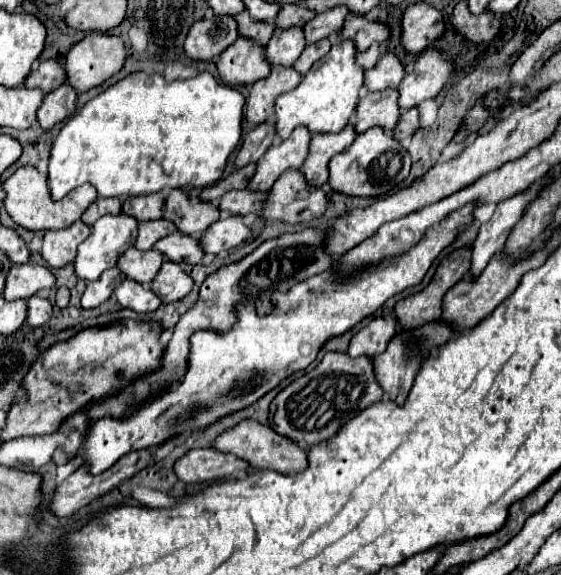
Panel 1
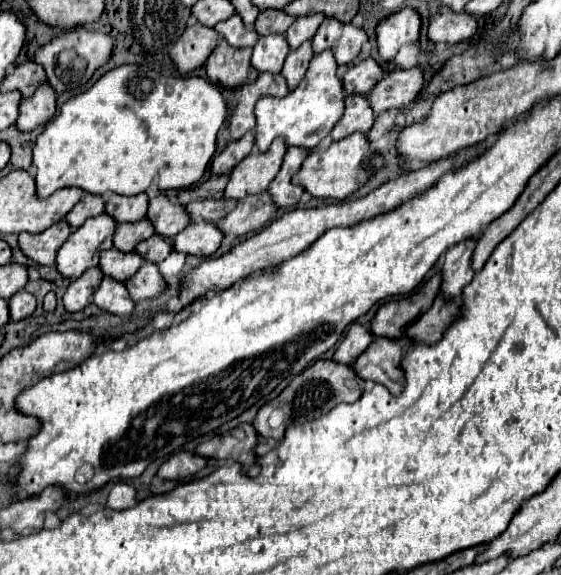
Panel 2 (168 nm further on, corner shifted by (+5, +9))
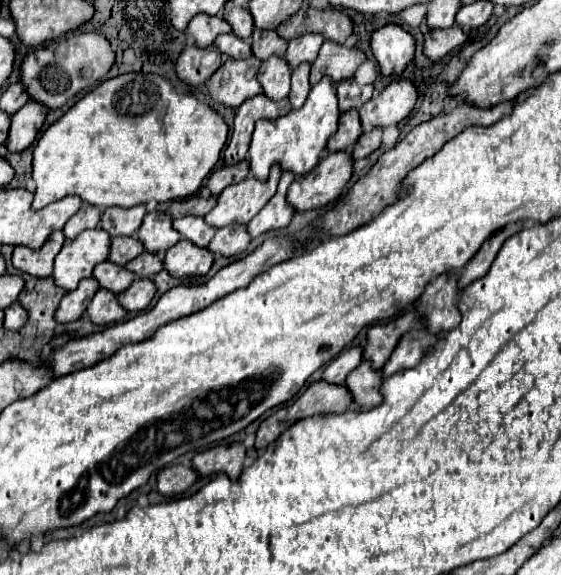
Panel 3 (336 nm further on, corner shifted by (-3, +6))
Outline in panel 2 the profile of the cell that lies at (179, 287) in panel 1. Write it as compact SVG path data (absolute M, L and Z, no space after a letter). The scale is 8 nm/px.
M146 260L138 268L138 272L130 280L126 280L126 290L134 302L156 298L162 294L164 288L166 284L158 272L158 266Z

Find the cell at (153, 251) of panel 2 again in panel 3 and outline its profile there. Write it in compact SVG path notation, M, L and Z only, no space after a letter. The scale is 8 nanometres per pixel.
M144 251L142 255L138 255L130 263L126 263L126 269L134 271L138 277L154 277L156 273L160 273L164 269L164 261L158 253Z

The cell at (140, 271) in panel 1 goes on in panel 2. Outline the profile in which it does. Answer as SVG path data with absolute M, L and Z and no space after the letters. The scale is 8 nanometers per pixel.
M116 248L106 250L100 254L100 264L98 268L102 268L102 274L108 278L114 278L118 282L126 282L130 276L134 276L134 272L142 266L142 258L134 252L120 252Z

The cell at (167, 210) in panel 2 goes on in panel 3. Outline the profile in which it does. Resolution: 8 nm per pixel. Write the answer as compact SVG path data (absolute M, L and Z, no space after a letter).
M162 211L148 213L136 235L144 243L144 249L154 253L164 253L180 241L178 231L172 227L172 217Z

